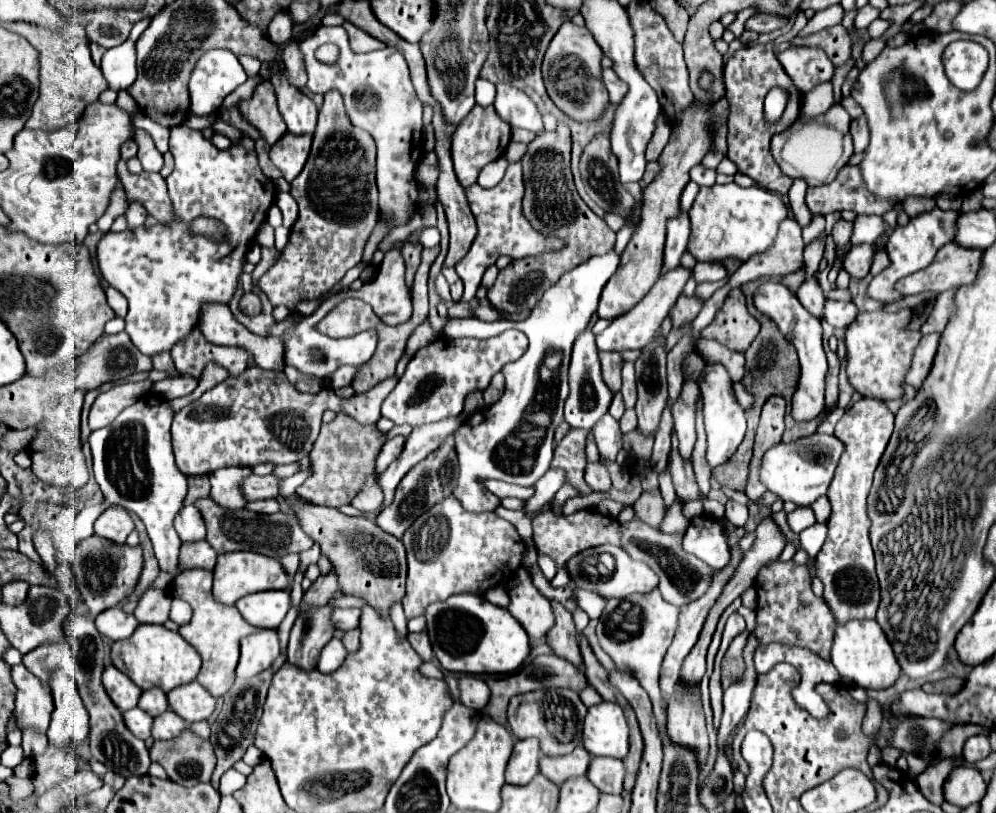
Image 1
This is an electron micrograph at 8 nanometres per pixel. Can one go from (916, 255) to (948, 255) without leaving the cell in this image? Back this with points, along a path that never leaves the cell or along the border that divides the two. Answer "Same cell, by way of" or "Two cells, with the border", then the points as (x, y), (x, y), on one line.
Two cells, with the border (894, 288), (894, 285), (901, 278), (906, 278), (915, 272), (920, 272), (929, 264), (932, 264), (937, 252), (945, 244), (955, 241)

